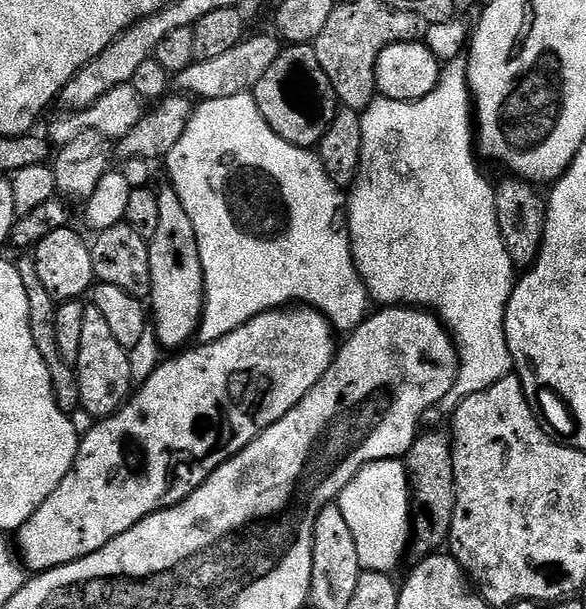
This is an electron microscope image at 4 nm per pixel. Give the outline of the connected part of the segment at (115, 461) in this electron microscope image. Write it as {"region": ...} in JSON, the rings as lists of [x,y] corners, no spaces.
{"region":[[[295,304],[290,308],[270,310],[264,314],[253,316],[253,320],[241,324],[241,328],[229,332],[215,342],[199,344],[196,345],[196,350],[187,348],[178,356],[168,357],[171,359],[168,362],[161,363],[144,380],[143,387],[140,390],[138,387],[131,397],[123,403],[117,413],[112,414],[110,418],[96,421],[94,423],[95,427],[88,434],[84,433],[82,435],[75,463],[65,476],[65,480],[61,480],[61,484],[51,493],[49,500],[45,500],[45,504],[41,504],[37,508],[37,512],[33,512],[31,519],[17,532],[17,538],[19,538],[17,554],[24,567],[31,572],[42,572],[81,560],[85,556],[105,548],[105,544],[109,544],[117,536],[129,532],[129,528],[133,528],[151,514],[156,514],[158,510],[167,510],[169,507],[185,501],[217,467],[228,462],[234,454],[239,454],[258,434],[265,432],[265,428],[269,428],[274,422],[281,420],[281,416],[288,414],[313,388],[313,384],[317,384],[317,380],[321,380],[321,376],[325,376],[325,372],[335,359],[337,349],[335,337],[337,337],[335,327],[331,325],[331,321],[320,310],[315,309],[313,306]]]}

